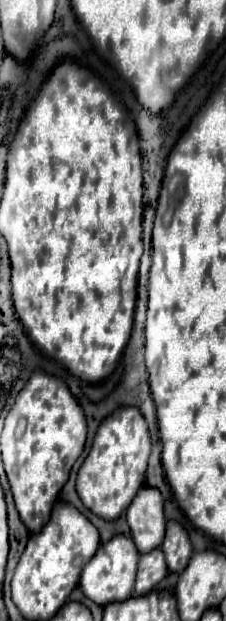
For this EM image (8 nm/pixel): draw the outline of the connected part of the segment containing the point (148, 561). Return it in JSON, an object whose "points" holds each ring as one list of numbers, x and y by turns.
{"points":[[153,549,151,553,141,555,133,595,141,597,141,595,151,593,165,575,167,575,167,563,161,549]]}

